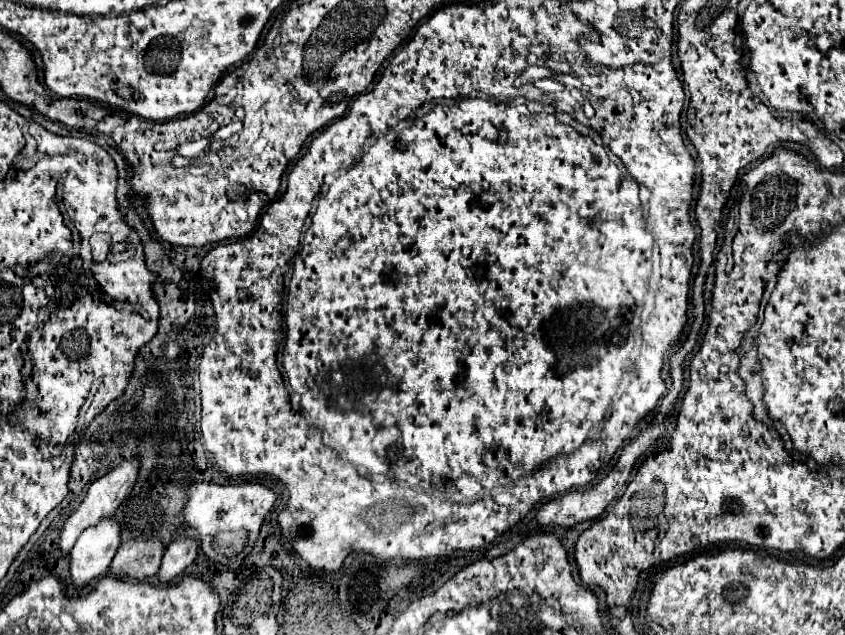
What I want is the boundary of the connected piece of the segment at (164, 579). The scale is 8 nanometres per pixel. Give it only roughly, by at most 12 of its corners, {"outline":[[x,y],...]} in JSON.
{"outline":[[174,540],[164,552],[156,578],[174,582],[194,562],[198,544]]}

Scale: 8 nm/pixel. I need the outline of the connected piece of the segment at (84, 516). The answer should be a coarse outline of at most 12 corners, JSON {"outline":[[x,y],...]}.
{"outline":[[126,460],[90,484],[64,522],[58,548],[70,554],[82,530],[112,516],[130,496],[138,462]]}

